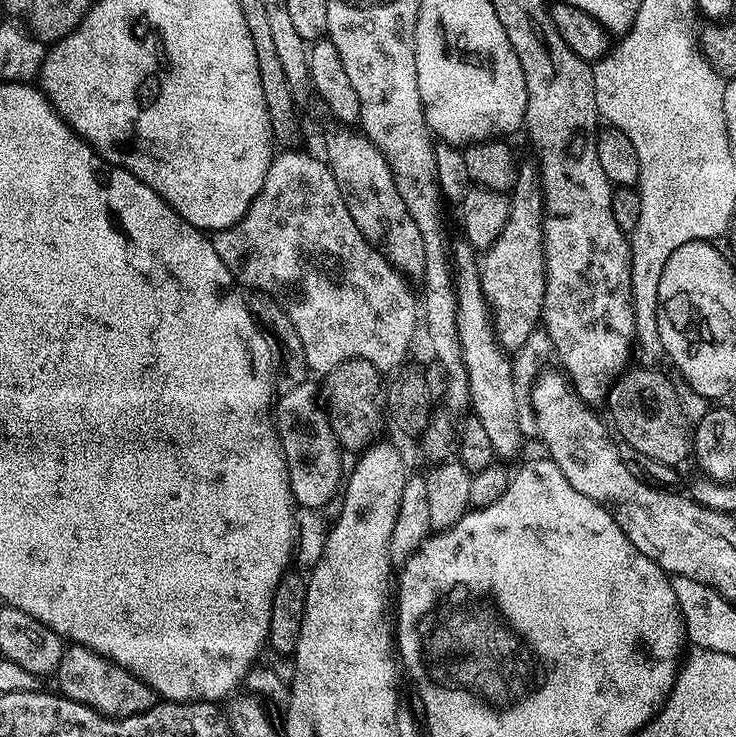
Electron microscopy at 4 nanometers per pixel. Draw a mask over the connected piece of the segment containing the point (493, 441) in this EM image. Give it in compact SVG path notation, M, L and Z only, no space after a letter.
M460 242L454 248L454 283L456 285L456 301L458 302L458 342L462 346L462 362L468 371L468 385L470 386L470 412L482 422L486 435L490 438L490 446L494 446L497 457L501 461L509 462L520 452L526 440L526 433L520 429L518 422L518 402L514 398L514 378L512 377L512 360L503 348L496 343L496 332L492 329L492 319L488 311L488 303L482 294L480 281L480 266L473 249L467 243Z

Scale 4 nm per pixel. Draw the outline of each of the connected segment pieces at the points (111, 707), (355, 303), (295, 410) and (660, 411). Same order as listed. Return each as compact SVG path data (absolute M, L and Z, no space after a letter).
M69 643L54 673L54 680L60 683L59 695L94 709L109 718L124 720L127 716L137 716L150 710L158 702L154 689L146 686L134 674L130 674L114 661L90 650L81 644Z
M300 150L280 151L273 155L270 170L266 170L266 182L262 182L262 190L258 190L258 194L244 216L241 217L238 223L229 228L224 228L211 237L214 250L218 250L218 258L222 258L222 262L226 262L226 266L232 271L232 277L236 279L237 285L248 290L270 294L279 302L282 310L286 310L290 322L294 322L294 330L298 330L298 338L302 338L302 350L306 350L309 373L321 372L321 374L327 374L338 366L345 364L347 360L365 360L370 362L382 374L388 374L399 369L407 361L404 359L408 356L408 347L411 346L412 339L416 336L416 320L418 324L417 297L416 300L412 297L412 292L408 289L410 287L409 283L405 280L405 277L401 276L392 267L391 262L384 257L383 251L373 241L372 245L360 233L361 225L350 214L348 209L349 201L342 194L331 167L319 155L316 157L311 156L308 152L296 152Z
M313 379L281 393L274 406L276 432L287 459L293 499L299 507L323 509L339 491L344 470L340 468L342 449L333 434L327 411L318 402L319 385Z
M629 367L624 375L616 379L612 389L608 391L606 408L612 411L611 423L616 423L615 431L620 431L619 439L625 444L634 446L634 450L642 450L646 458L658 458L658 462L667 464L683 465L684 459L689 459L690 453L694 448L694 436L690 431L690 420L684 417L684 408L680 405L680 396L676 393L676 388L660 372L655 372L652 368Z

